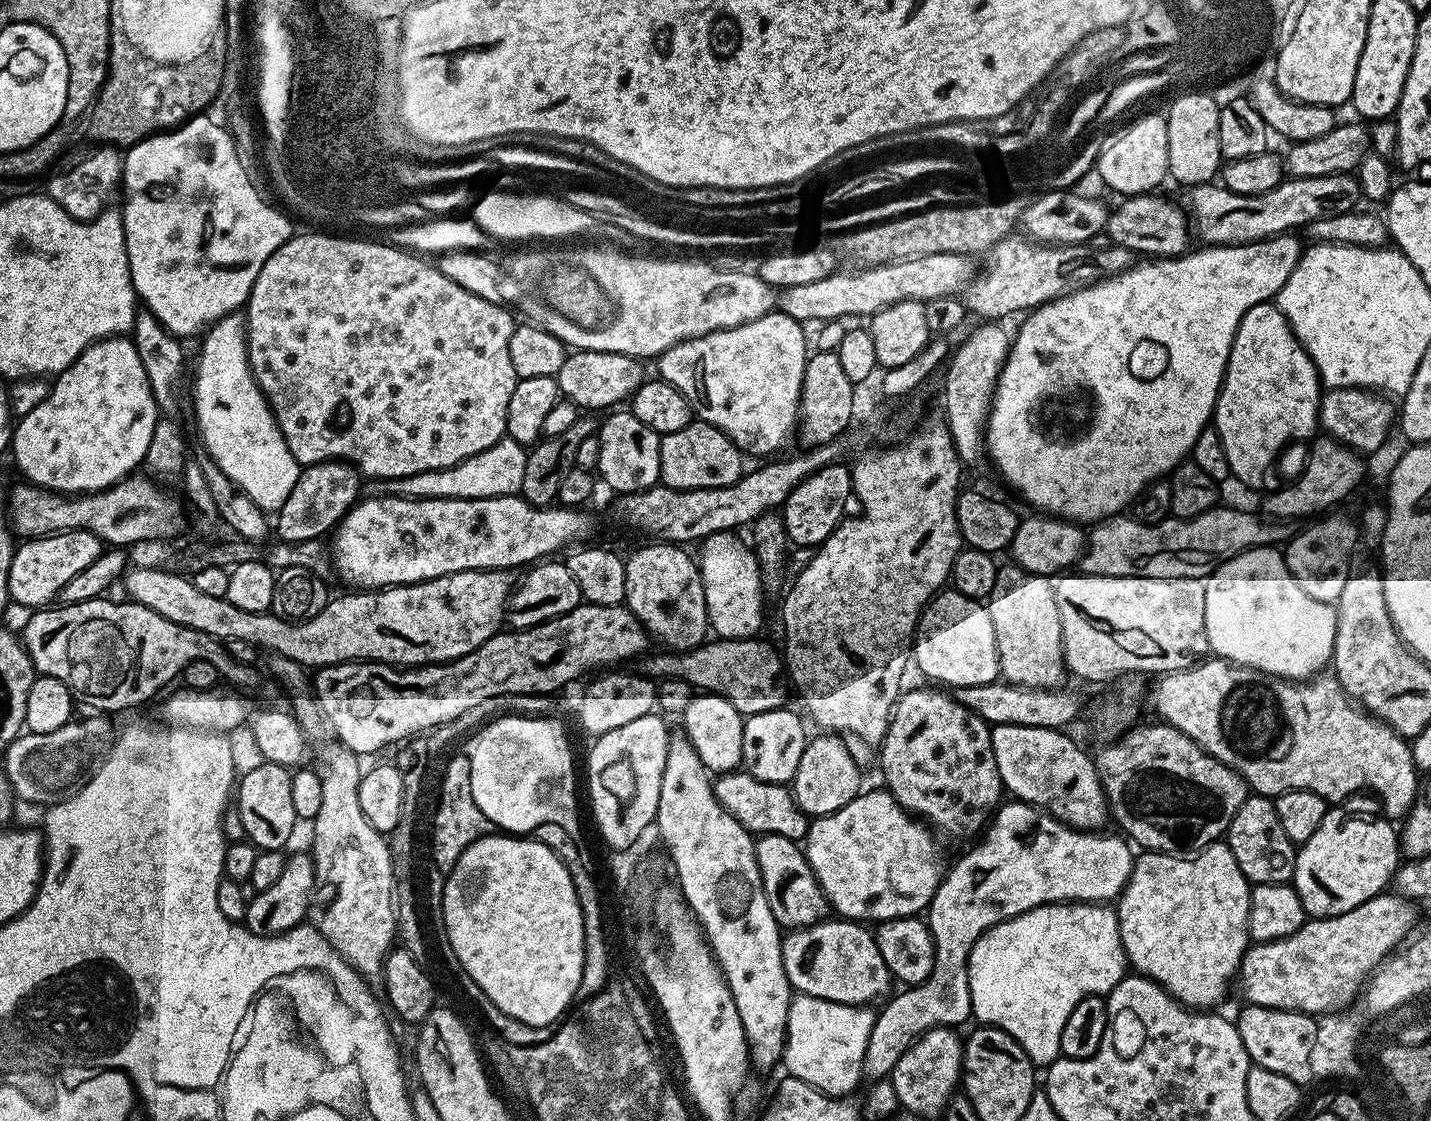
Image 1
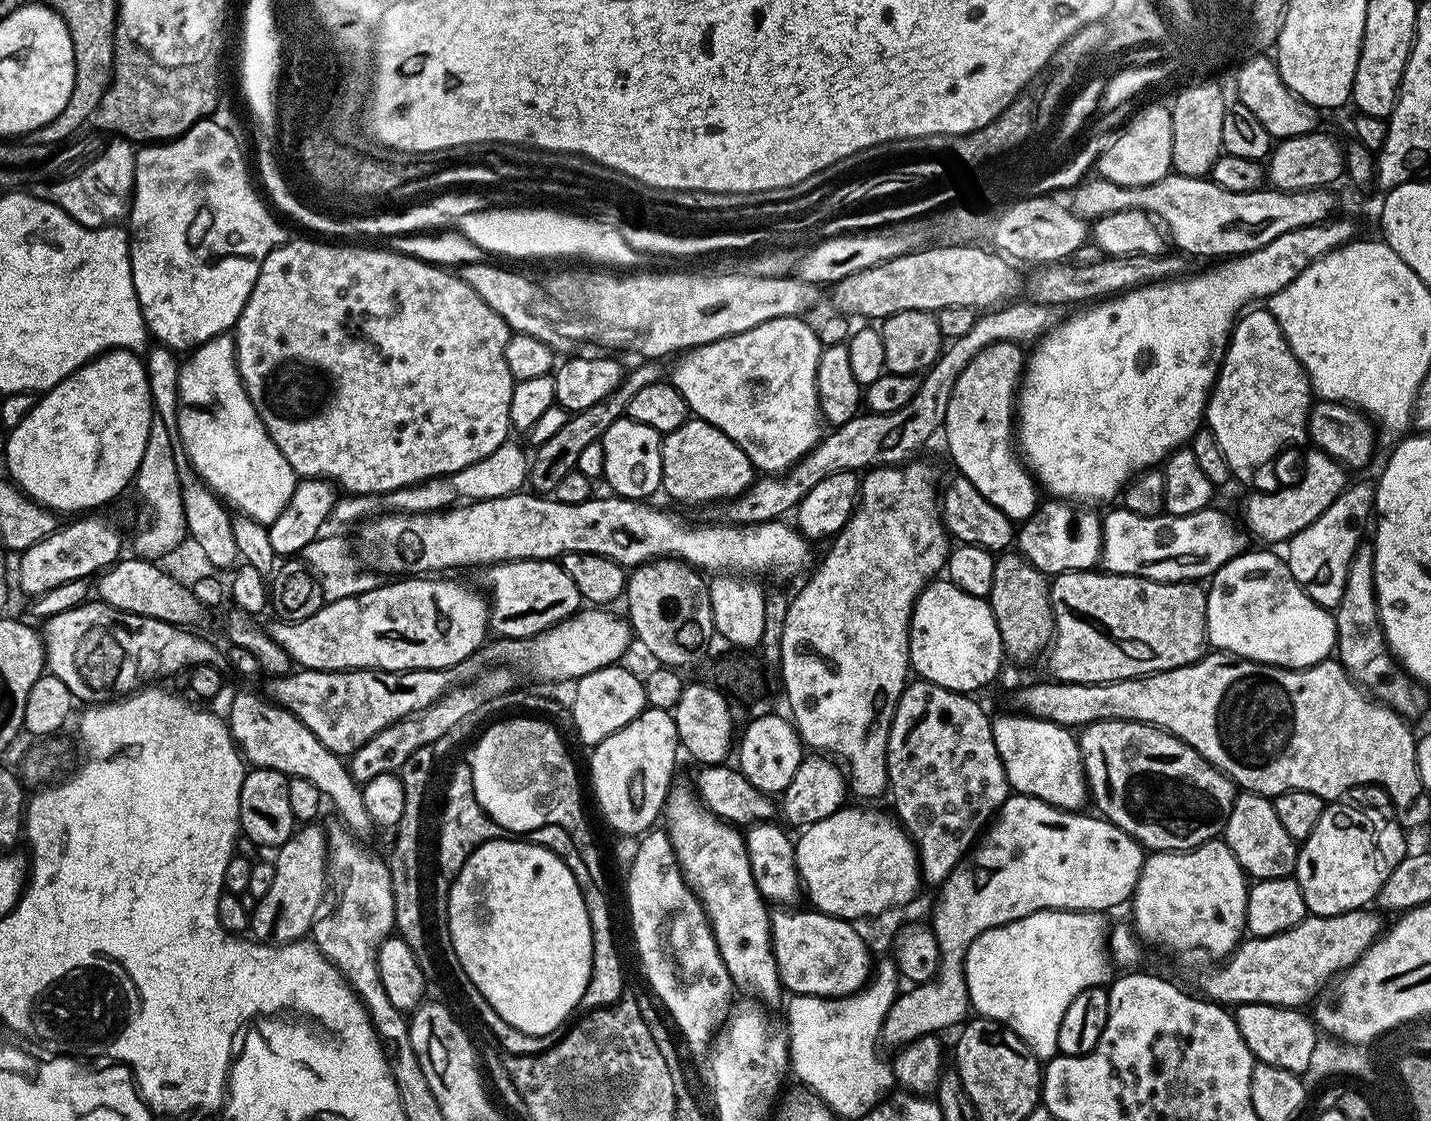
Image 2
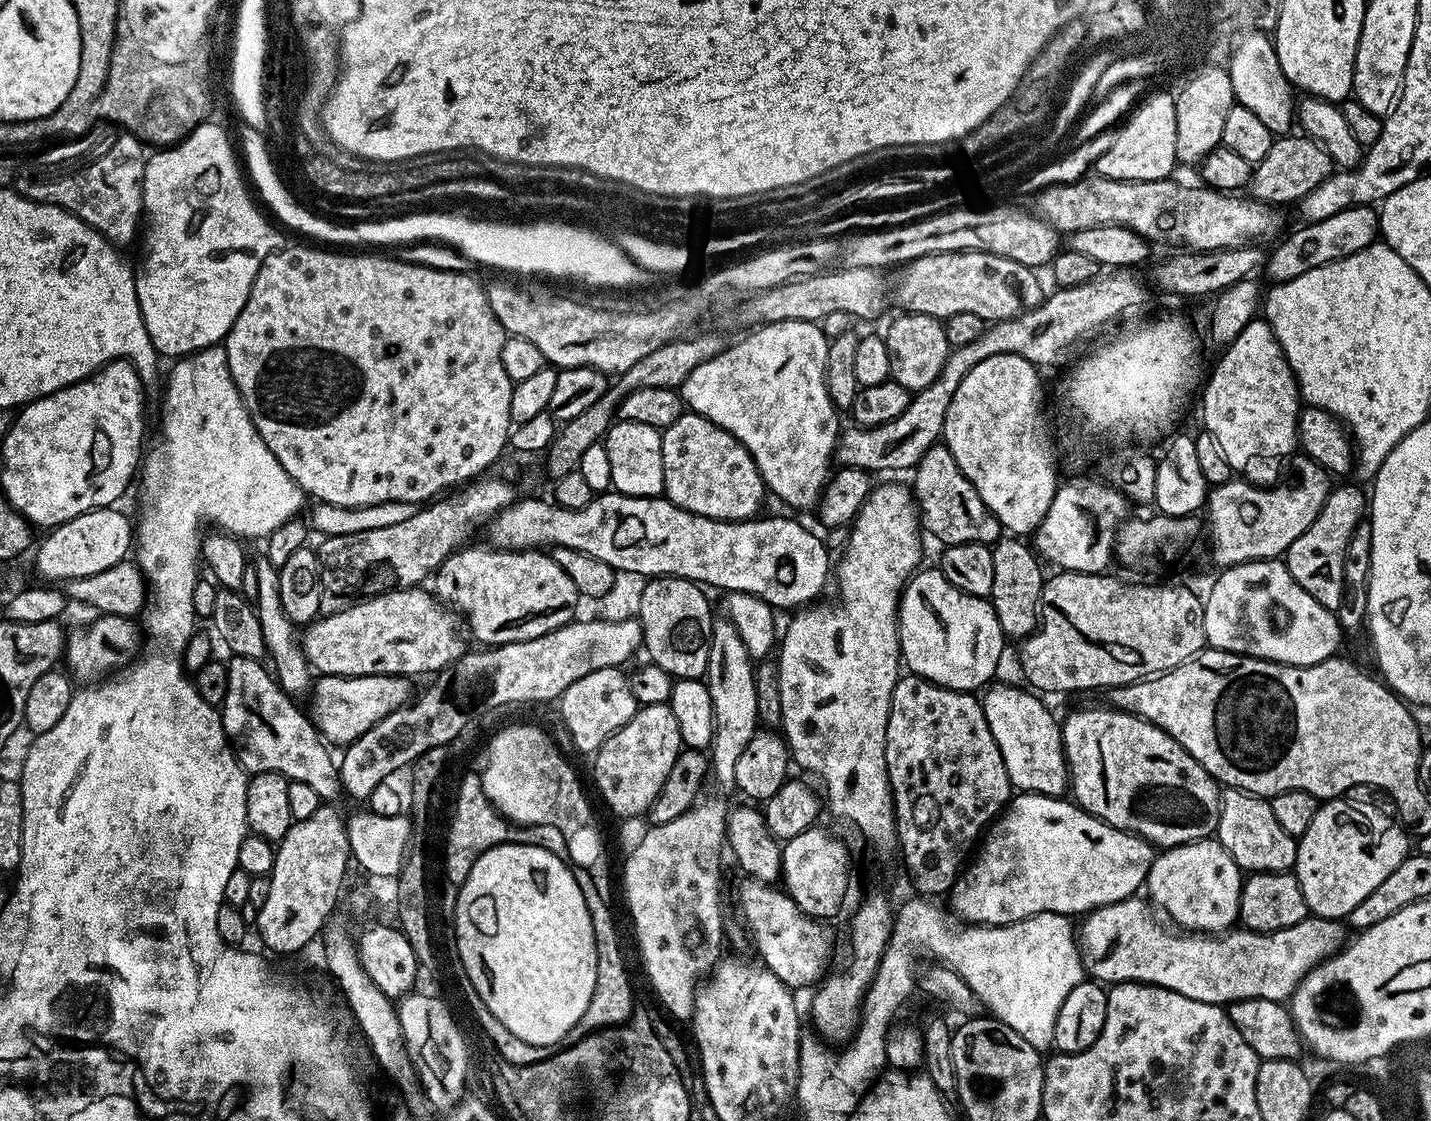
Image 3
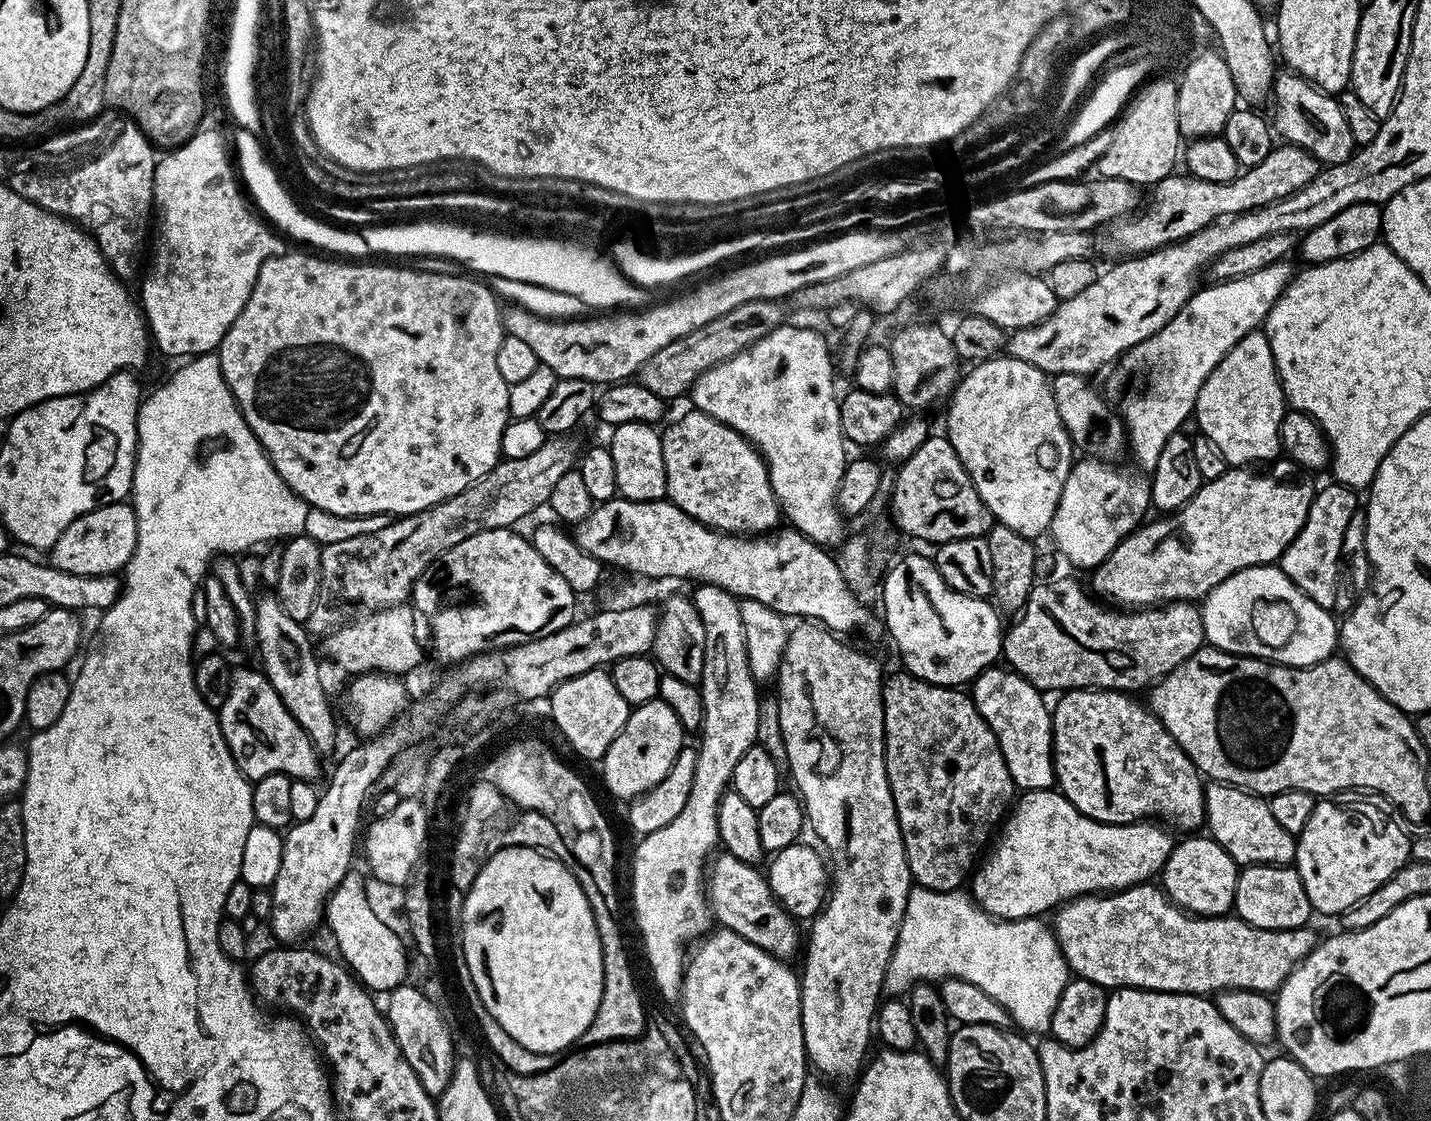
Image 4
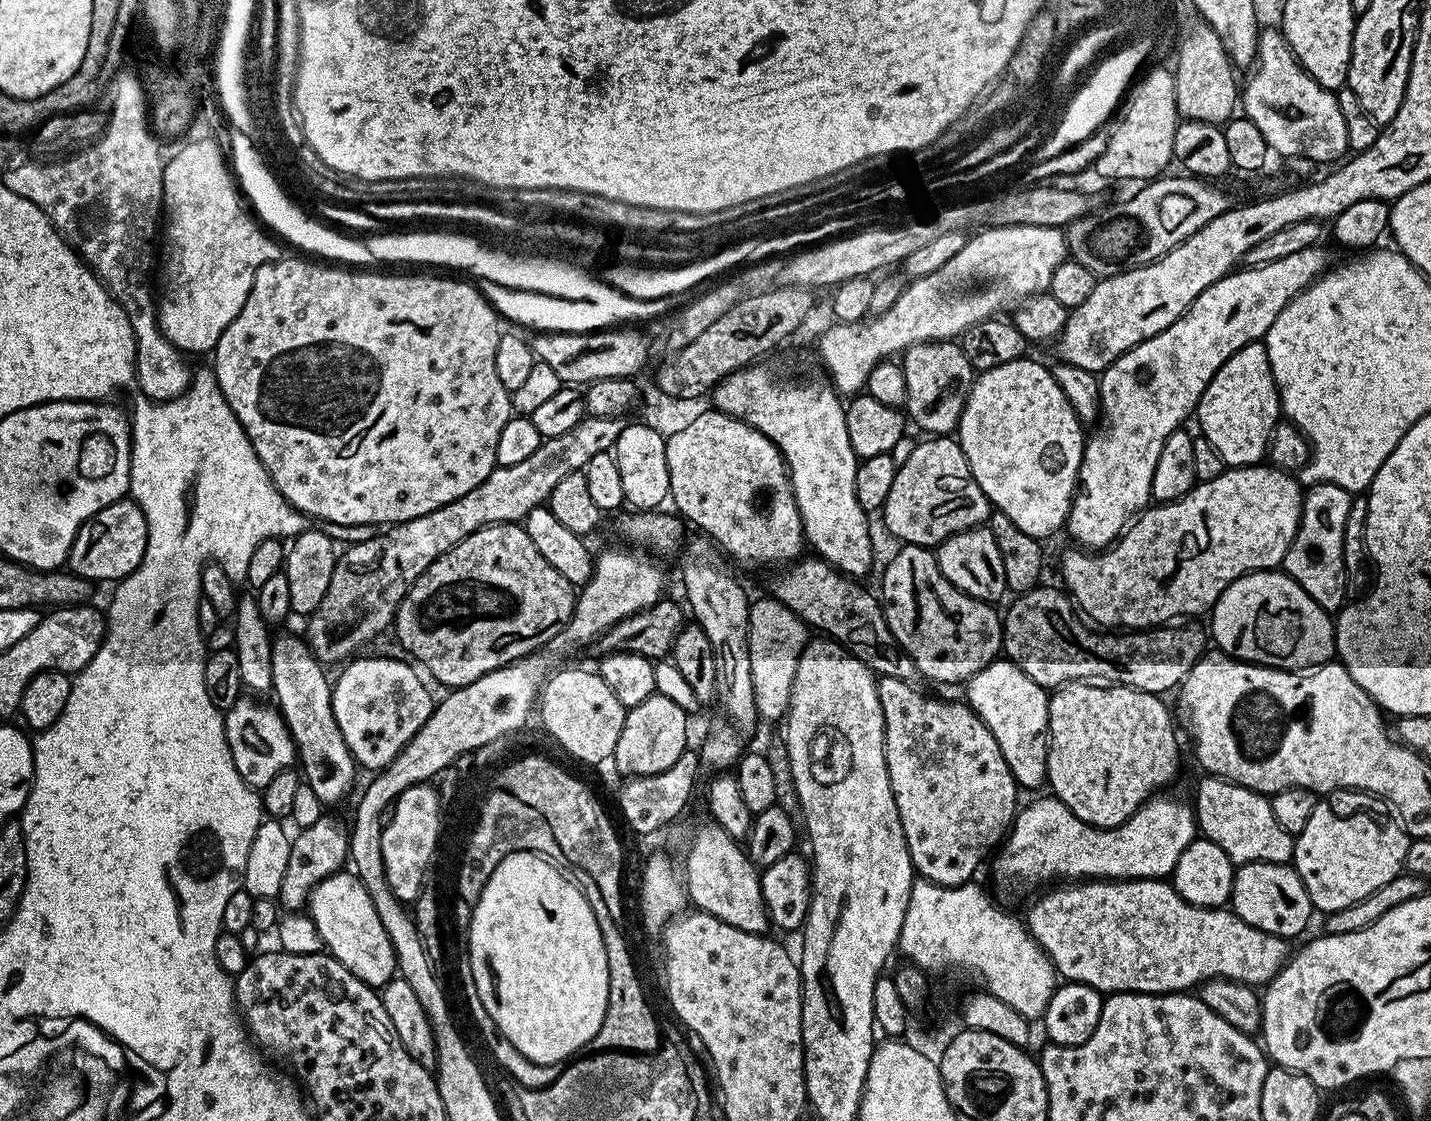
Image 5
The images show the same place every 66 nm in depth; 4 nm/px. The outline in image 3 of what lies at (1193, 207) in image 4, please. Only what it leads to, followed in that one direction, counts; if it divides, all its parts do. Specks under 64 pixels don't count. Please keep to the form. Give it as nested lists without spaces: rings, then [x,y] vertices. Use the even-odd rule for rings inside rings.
[[[1280,134],[1273,139],[1266,158],[1262,158],[1252,169],[1247,191],[1251,199],[1261,200],[1273,206],[1295,205],[1310,190],[1314,190],[1332,175],[1334,165],[1323,145],[1311,140],[1306,134]]]

